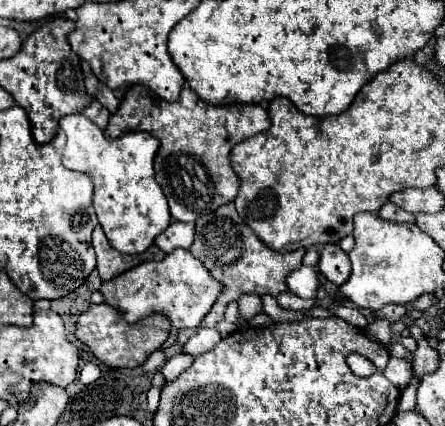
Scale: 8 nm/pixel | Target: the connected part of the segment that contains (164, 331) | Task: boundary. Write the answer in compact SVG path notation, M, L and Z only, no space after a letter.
M101 303L101 305L91 305L85 313L79 315L75 335L105 365L137 367L137 365L143 365L155 349L161 349L161 345L165 343L165 339L169 335L169 329L171 329L171 321L163 313L151 313L137 323L127 323L123 319L123 313L119 313L119 309L115 309L107 303Z

